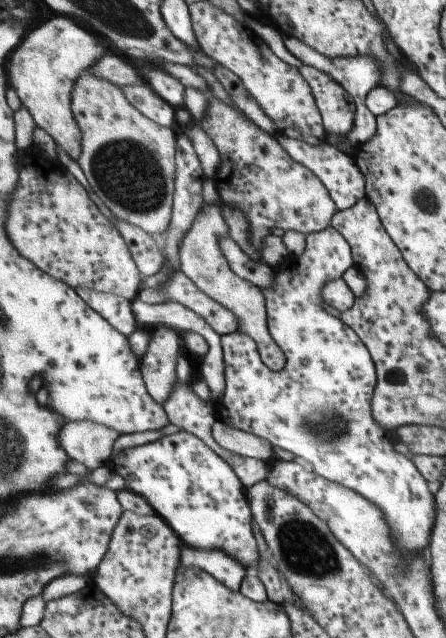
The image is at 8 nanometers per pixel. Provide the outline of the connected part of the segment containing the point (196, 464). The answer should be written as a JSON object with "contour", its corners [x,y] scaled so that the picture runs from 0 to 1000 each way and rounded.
{"contour":[[[408,672],[357,691],[285,704],[267,716],[251,716],[247,729],[280,752],[283,762],[323,779],[408,845],[410,889],[419,892],[446,889],[464,893],[513,923],[538,926],[558,890],[581,886],[585,867],[581,867],[576,842],[563,832],[567,806],[565,793],[556,787],[554,763],[538,754],[538,748],[522,738],[513,724],[442,682]]]}

